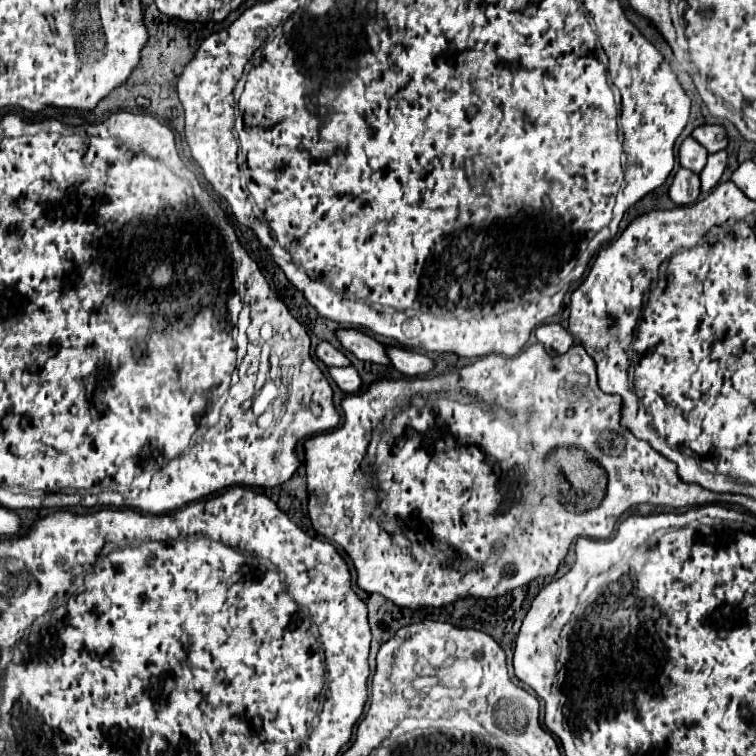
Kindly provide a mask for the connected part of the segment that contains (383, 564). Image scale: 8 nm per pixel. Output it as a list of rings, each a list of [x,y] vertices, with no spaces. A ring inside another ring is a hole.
[[[537,342],[537,344],[533,344],[533,346],[529,346],[527,350],[523,350],[521,354],[517,354],[517,356],[513,356],[513,358],[503,358],[503,356],[499,356],[499,360],[497,360],[497,356],[494,358],[490,358],[487,356],[478,359],[471,365],[465,366],[463,368],[454,367],[452,371],[446,369],[445,372],[439,374],[439,376],[435,376],[435,378],[415,378],[415,380],[375,380],[375,382],[371,382],[369,384],[369,388],[365,390],[365,392],[361,392],[361,394],[353,394],[353,396],[347,396],[343,402],[341,402],[341,408],[343,408],[343,414],[345,414],[345,420],[343,420],[343,424],[341,426],[337,426],[337,430],[329,430],[329,432],[323,432],[323,434],[317,434],[317,436],[311,436],[311,438],[307,438],[305,440],[305,468],[307,468],[307,490],[309,490],[309,506],[307,506],[307,510],[309,510],[309,520],[313,522],[313,528],[315,528],[315,532],[317,534],[321,534],[321,536],[325,536],[327,540],[331,540],[331,542],[337,542],[339,546],[343,546],[345,548],[345,552],[351,556],[351,560],[353,560],[353,564],[355,564],[355,568],[357,568],[357,586],[363,590],[363,592],[367,592],[367,594],[381,594],[381,596],[385,596],[387,600],[391,600],[393,604],[397,604],[397,606],[401,606],[401,608],[409,608],[409,610],[421,610],[421,608],[441,608],[441,606],[447,606],[447,604],[453,604],[457,598],[467,598],[467,596],[473,596],[473,598],[497,598],[497,596],[503,596],[503,594],[507,594],[507,592],[511,592],[511,590],[515,590],[515,588],[519,588],[519,586],[525,586],[525,584],[529,584],[531,580],[535,580],[535,578],[541,578],[541,576],[555,576],[555,572],[557,572],[557,568],[559,568],[559,564],[561,564],[561,560],[565,560],[565,556],[567,556],[567,548],[571,546],[571,542],[575,540],[575,538],[569,538],[569,518],[573,518],[573,514],[585,514],[585,512],[593,512],[593,510],[597,510],[599,512],[599,508],[603,508],[599,514],[603,516],[607,516],[607,518],[619,518],[627,508],[631,508],[631,506],[637,506],[637,504],[641,504],[641,502],[649,502],[649,504],[657,504],[657,506],[671,506],[671,508],[683,508],[683,506],[703,506],[703,504],[709,504],[709,502],[715,502],[715,500],[711,500],[711,494],[707,492],[707,490],[703,490],[703,486],[697,486],[697,484],[687,484],[687,482],[681,482],[681,478],[679,478],[679,474],[677,474],[677,468],[673,466],[673,462],[669,462],[667,458],[661,458],[659,454],[657,454],[657,450],[653,450],[647,442],[643,442],[643,440],[639,440],[639,438],[633,438],[633,432],[627,428],[627,426],[621,426],[621,400],[617,398],[617,394],[605,394],[605,392],[601,392],[601,388],[599,388],[599,384],[597,384],[597,370],[595,370],[595,362],[593,362],[593,358],[587,354],[587,350],[581,346],[581,342],[575,342],[571,348],[569,348],[569,352],[567,354],[561,354],[561,356],[549,356],[547,352],[545,352],[545,348]],[[428,395],[426,400],[426,406],[417,406],[413,400],[415,398],[425,398]],[[397,408],[401,408],[399,412],[395,412],[395,416],[393,416],[393,420],[391,420],[391,430],[387,432],[387,434],[383,434],[381,436],[381,440],[379,440],[379,446],[377,446],[377,454],[375,454],[375,462],[371,464],[371,474],[375,476],[375,480],[377,480],[377,492],[379,492],[379,498],[377,498],[377,492],[371,488],[371,482],[373,482],[373,478],[369,476],[369,474],[363,474],[363,472],[359,472],[359,464],[361,464],[361,460],[365,458],[365,450],[367,450],[367,444],[369,444],[369,438],[371,438],[371,432],[375,430],[375,428],[379,428],[379,424],[381,424],[381,420],[383,420],[383,416],[389,412],[389,410],[397,410]],[[557,446],[575,446],[575,448],[583,448],[593,460],[597,460],[603,468],[605,468],[605,472],[607,472],[607,492],[605,492],[605,498],[601,500],[601,506],[593,506],[593,510],[577,510],[577,508],[573,508],[573,506],[577,506],[575,504],[575,500],[571,502],[571,508],[569,506],[563,506],[561,504],[561,493],[560,493],[560,469],[554,469],[555,465],[552,465],[548,462],[548,457],[552,450],[555,450]],[[377,502],[379,502],[379,510],[383,510],[385,512],[385,516],[393,522],[393,524],[397,524],[397,528],[401,528],[403,532],[407,532],[407,538],[411,540],[411,542],[415,542],[417,544],[417,538],[415,538],[415,534],[413,532],[409,532],[407,528],[425,528],[427,532],[429,532],[429,542],[425,542],[425,552],[429,554],[429,558],[427,556],[423,556],[423,560],[421,562],[417,562],[417,560],[413,560],[413,556],[411,554],[403,554],[405,550],[401,550],[401,548],[397,548],[397,546],[393,546],[393,542],[391,542],[391,538],[389,538],[389,534],[387,532],[383,532],[379,526],[377,526],[377,522],[373,522],[371,520],[371,512],[373,512],[373,508],[377,506]],[[495,550],[499,550],[501,552],[501,560],[497,560],[497,564],[487,564],[489,562],[489,558],[493,556],[493,552]],[[465,568],[475,568],[473,572],[463,572]]]

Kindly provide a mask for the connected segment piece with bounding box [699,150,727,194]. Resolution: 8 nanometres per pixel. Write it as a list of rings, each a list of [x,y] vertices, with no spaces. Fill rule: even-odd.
[[[721,150],[721,152],[715,152],[715,154],[709,154],[707,158],[707,164],[705,168],[701,170],[701,192],[709,192],[715,188],[715,184],[719,182],[723,170],[725,170],[725,164],[727,164],[727,152]]]

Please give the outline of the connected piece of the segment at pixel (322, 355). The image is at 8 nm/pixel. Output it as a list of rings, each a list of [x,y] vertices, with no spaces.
[[[319,342],[315,354],[325,366],[347,366],[349,364],[349,358],[341,350],[331,346],[329,342]]]

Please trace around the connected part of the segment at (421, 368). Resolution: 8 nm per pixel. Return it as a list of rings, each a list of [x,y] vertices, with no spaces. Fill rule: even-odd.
[[[385,346],[387,350],[387,358],[389,362],[403,374],[407,376],[417,376],[417,374],[425,374],[433,368],[433,360],[419,354],[419,352],[411,352],[405,348],[397,348],[397,346]]]

